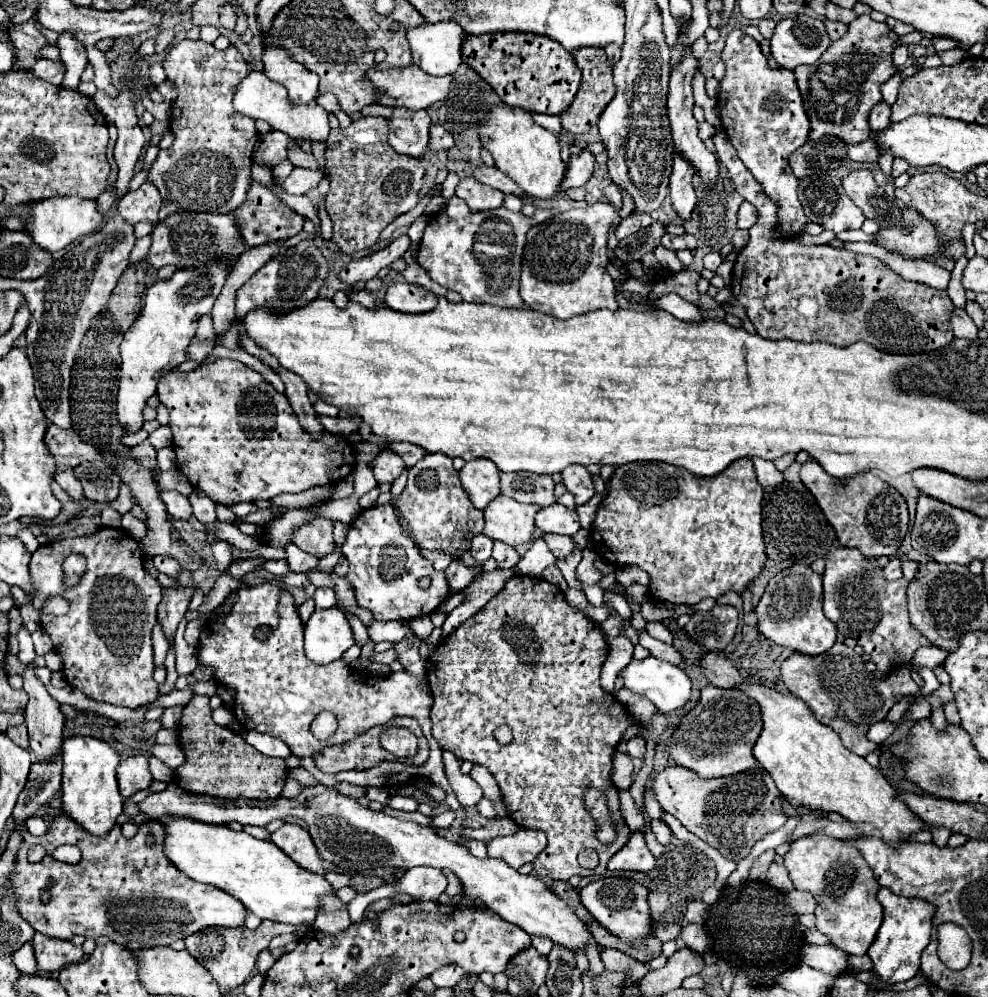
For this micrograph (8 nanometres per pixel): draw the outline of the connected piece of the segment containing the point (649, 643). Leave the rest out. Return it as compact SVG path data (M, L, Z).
M640 633L640 645L644 645L654 657L658 657L662 661L668 661L672 665L680 665L682 663L682 655L676 651L674 645L662 643L662 641L650 637L648 633Z

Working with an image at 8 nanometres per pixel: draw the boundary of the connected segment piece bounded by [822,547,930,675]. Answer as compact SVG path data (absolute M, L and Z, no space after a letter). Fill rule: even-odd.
M834 549L826 555L826 571L822 575L824 579L824 615L838 627L838 631L848 637L848 633L858 641L858 645L864 649L864 653L870 655L874 661L876 669L886 675L892 669L904 667L912 661L914 651L920 647L930 645L930 641L916 629L912 629L912 623L908 619L908 609L906 609L906 589L908 581L898 579L898 581L888 581L882 575L882 567L876 563L876 559L866 559L858 549Z

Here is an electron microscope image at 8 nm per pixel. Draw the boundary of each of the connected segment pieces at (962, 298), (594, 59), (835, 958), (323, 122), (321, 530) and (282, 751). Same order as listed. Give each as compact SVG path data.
M961 257L955 261L954 269L951 272L951 280L946 289L947 294L956 307L966 306L966 290L963 288L961 280L967 264L968 260L966 257Z
M578 49L572 53L578 69L582 71L582 85L576 93L576 99L572 101L572 107L560 115L562 127L570 133L586 133L592 125L596 125L600 113L614 97L614 83L612 83L612 67L606 61L604 49Z
M805 945L801 954L802 963L834 977L846 971L846 959L846 953L834 945Z
M250 71L248 77L244 77L244 81L240 81L240 85L236 87L236 99L234 99L234 109L240 115L252 117L252 119L264 119L270 123L272 129L284 131L290 137L296 139L308 139L308 141L324 141L328 137L328 111L322 109L320 105L292 105L288 99L288 93L284 89L284 85L270 81L264 73L260 71Z
M312 519L308 525L294 531L292 541L306 553L312 553L316 557L328 555L334 549L332 539L332 525L330 519Z
M242 729L240 735L254 747L258 749L260 753L268 755L268 757L290 757L290 749L280 741L280 739L274 739L272 735L262 735L262 733L256 733L256 731L246 731Z

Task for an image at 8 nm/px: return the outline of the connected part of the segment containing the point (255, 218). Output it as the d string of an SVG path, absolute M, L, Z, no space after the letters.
M252 181L250 189L248 189L248 197L246 197L244 205L240 205L236 209L236 217L240 221L242 239L250 247L262 245L266 241L280 241L280 239L286 239L286 237L294 237L296 233L302 231L302 223L304 223L304 217L302 215L298 215L296 211L292 211L268 187L260 185L256 181Z

